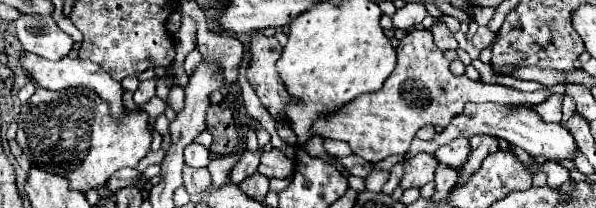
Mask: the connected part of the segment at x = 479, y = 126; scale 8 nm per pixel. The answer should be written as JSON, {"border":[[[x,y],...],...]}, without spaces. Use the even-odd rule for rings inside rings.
{"border":[[[484,103],[484,105],[466,105],[462,115],[454,117],[450,121],[450,125],[434,135],[434,139],[430,141],[422,141],[422,139],[414,139],[414,143],[410,145],[410,151],[406,153],[404,161],[410,159],[412,155],[426,151],[426,153],[434,153],[438,147],[450,143],[456,137],[466,137],[470,139],[470,135],[478,135],[478,133],[486,133],[486,135],[496,135],[504,141],[508,141],[510,145],[516,145],[520,149],[524,149],[528,155],[532,157],[544,157],[548,161],[574,161],[576,153],[578,153],[578,145],[574,141],[574,137],[570,135],[568,129],[564,129],[560,123],[546,123],[536,111],[528,111],[526,107],[508,107],[508,105],[498,105],[498,103]]]}

